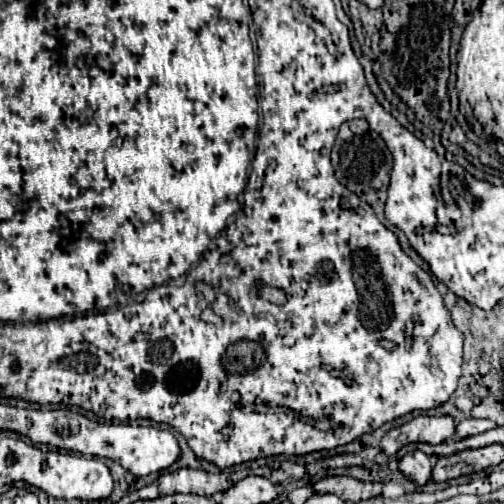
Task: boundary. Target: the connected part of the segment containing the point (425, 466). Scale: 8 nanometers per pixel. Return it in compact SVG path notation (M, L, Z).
M412 452L412 454L406 454L406 456L398 462L398 470L400 470L404 476L408 476L414 484L424 486L424 484L430 480L432 466L430 466L430 458L428 458L424 452Z

